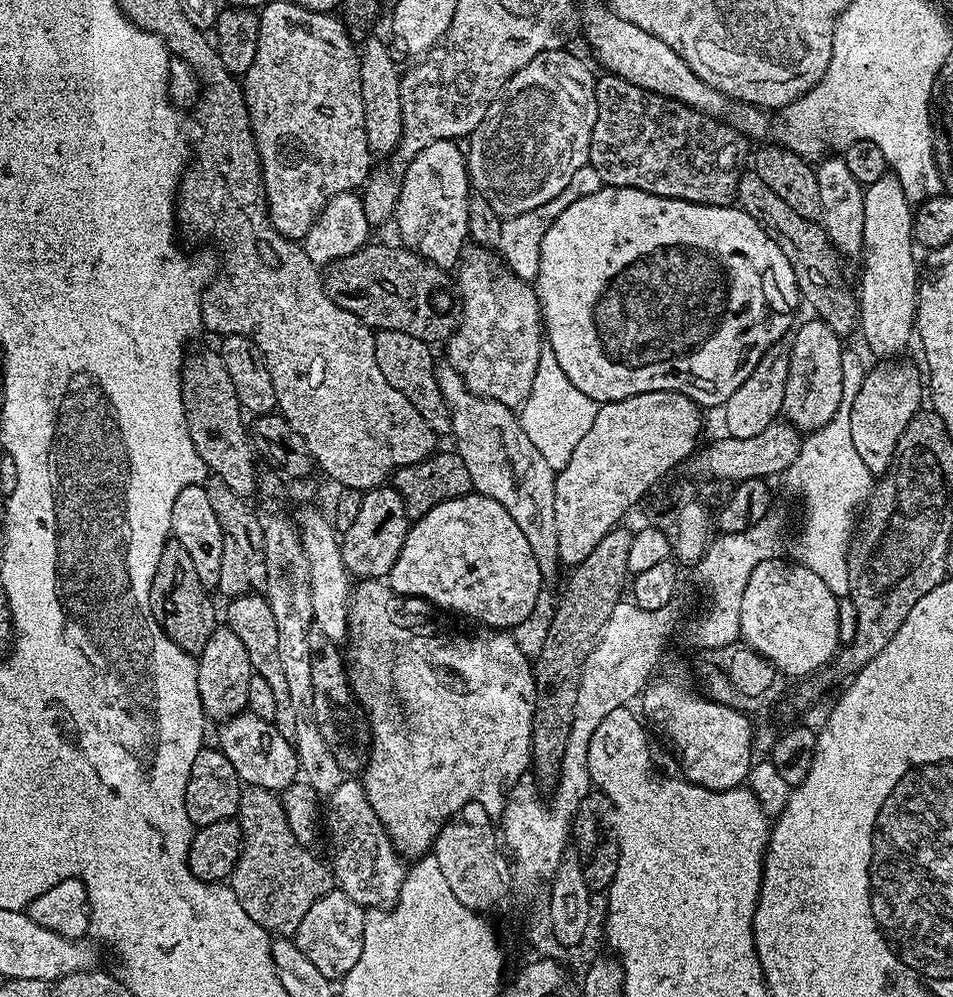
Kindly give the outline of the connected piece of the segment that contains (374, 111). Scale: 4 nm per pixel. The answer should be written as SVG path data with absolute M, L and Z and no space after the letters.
M369 33L360 44L360 77L362 78L362 110L366 138L374 154L395 153L402 138L402 102L400 101L401 69L396 69L396 60L384 52L384 40L378 34Z

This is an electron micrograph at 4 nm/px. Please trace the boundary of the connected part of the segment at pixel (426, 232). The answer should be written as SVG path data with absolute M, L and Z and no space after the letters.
M454 140L434 142L419 152L403 172L394 213L394 225L400 231L399 243L439 268L455 269L469 239L470 181L461 145Z

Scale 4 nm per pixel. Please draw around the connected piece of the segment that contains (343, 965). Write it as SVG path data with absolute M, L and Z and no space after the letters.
M334 890L318 898L318 902L310 906L306 918L302 918L302 926L298 926L294 937L295 942L302 954L306 954L306 958L310 958L310 962L314 962L315 968L326 974L328 980L343 981L344 976L354 970L354 962L362 958L364 913L365 909L358 902L354 902L344 892Z

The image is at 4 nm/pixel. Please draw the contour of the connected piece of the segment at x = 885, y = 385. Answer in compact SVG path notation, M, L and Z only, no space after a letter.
M888 362L885 368L876 368L865 375L862 382L862 390L852 403L850 410L850 434L854 438L854 446L858 449L858 454L862 457L862 462L874 474L883 474L892 467L892 462L898 446L898 438L902 438L902 430L910 426L910 422L916 417L917 412L921 411L922 404L920 399L925 399L926 388L922 383L922 376L916 373L916 368L912 364L896 364L900 362Z

